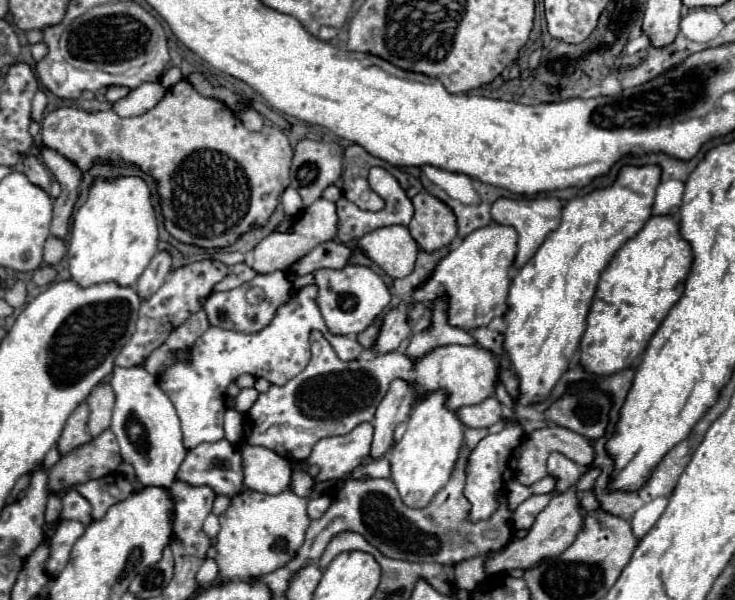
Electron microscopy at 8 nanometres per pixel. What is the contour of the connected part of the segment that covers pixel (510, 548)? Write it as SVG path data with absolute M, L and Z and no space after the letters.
M572 490L554 496L550 504L536 516L534 524L530 526L524 538L512 538L502 552L498 552L494 558L486 562L486 574L488 576L508 574L514 568L530 570L532 566L538 566L544 558L556 558L556 554L562 554L568 546L572 546L576 534L582 530L582 516L578 514L578 502L580 502L578 494Z

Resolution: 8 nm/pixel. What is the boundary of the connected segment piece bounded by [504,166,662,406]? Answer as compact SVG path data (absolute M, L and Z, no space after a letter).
M624 166L610 188L568 200L562 208L558 230L550 232L532 260L514 272L508 292L508 310L504 314L504 350L520 380L518 398L514 400L516 406L544 402L560 376L568 370L586 330L586 316L598 278L616 250L634 238L652 216L660 172L658 166Z

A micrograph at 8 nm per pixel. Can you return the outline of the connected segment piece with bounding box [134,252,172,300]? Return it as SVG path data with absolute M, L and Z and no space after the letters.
M158 252L152 258L150 266L144 270L144 274L140 276L140 280L134 286L136 294L140 296L140 300L150 298L164 284L166 276L170 272L170 264L172 264L172 260L170 260L170 254L168 252Z

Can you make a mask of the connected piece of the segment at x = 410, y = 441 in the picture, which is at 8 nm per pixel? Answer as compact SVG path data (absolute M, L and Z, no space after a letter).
M440 390L420 400L408 420L406 434L388 454L390 480L396 484L400 498L408 508L424 508L434 498L434 494L446 486L458 458L458 450L464 438L464 424L452 410L444 406L444 402L446 396Z

